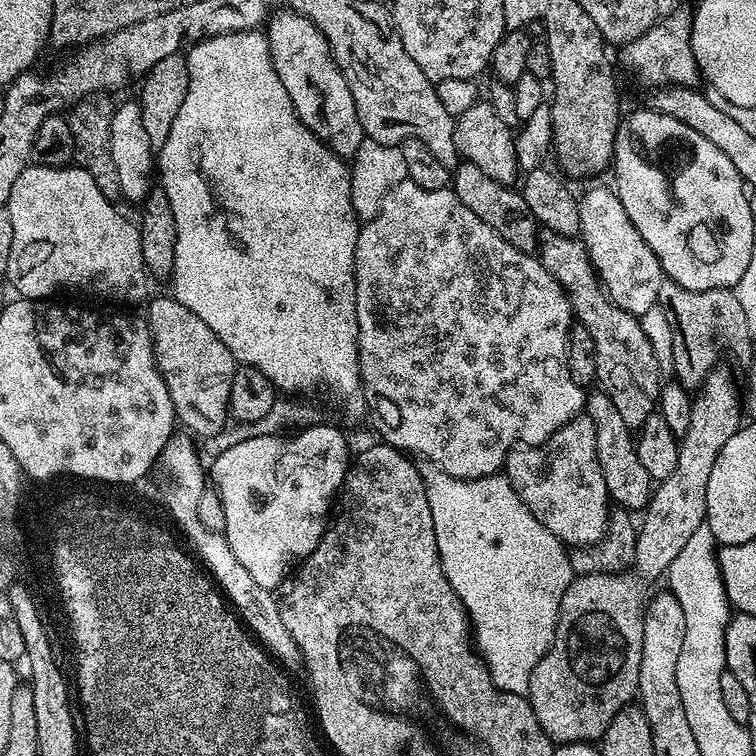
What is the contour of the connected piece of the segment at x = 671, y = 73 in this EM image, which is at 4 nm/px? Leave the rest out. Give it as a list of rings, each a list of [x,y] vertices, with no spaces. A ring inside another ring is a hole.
[[[680,6],[659,24],[646,28],[638,38],[619,49],[620,60],[644,84],[659,90],[665,85],[694,88],[701,83],[702,73],[691,48],[693,13]]]

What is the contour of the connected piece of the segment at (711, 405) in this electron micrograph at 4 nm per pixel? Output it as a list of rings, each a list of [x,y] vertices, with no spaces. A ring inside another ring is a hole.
[[[724,367],[713,368],[695,393],[690,410],[690,426],[686,429],[686,434],[679,437],[678,466],[674,466],[674,474],[670,474],[670,478],[655,485],[652,498],[643,513],[644,524],[642,520],[636,533],[636,559],[631,569],[577,575],[570,586],[566,586],[566,594],[562,594],[560,617],[552,644],[538,666],[534,666],[534,674],[530,674],[530,686],[526,693],[542,730],[557,745],[599,741],[610,726],[614,714],[629,707],[637,699],[640,691],[642,626],[646,607],[644,591],[659,576],[661,579],[667,573],[670,562],[678,558],[678,553],[694,535],[694,530],[705,527],[706,485],[710,482],[710,470],[714,470],[714,462],[718,462],[722,446],[726,446],[726,442],[730,442],[730,438],[734,438],[736,431],[742,427],[742,388],[741,385],[740,388],[736,385],[731,370]]]

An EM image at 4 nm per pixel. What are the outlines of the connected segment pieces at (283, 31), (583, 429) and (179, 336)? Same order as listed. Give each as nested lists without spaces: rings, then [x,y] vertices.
[[[291,10],[283,11],[277,16],[275,13],[266,24],[274,70],[278,70],[278,78],[282,78],[282,86],[286,86],[286,94],[290,94],[300,121],[334,154],[352,158],[365,135],[358,122],[352,91],[336,65],[332,47],[310,18]]]
[[[575,416],[545,444],[517,451],[515,456],[507,461],[506,478],[530,514],[534,514],[550,534],[568,546],[591,546],[604,539],[608,531],[610,497],[606,478],[602,478],[594,422],[590,417]]]
[[[171,295],[155,296],[147,301],[146,323],[152,335],[156,368],[166,382],[166,390],[170,390],[176,419],[197,437],[218,434],[230,420],[230,386],[234,382],[238,361],[232,357],[222,338],[218,338],[218,334],[214,334],[198,314],[186,310],[186,306]]]

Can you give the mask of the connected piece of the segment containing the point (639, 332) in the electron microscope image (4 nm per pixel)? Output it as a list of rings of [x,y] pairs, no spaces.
[[[545,231],[538,240],[538,259],[541,269],[556,279],[564,293],[567,294],[579,327],[590,330],[590,338],[594,338],[596,380],[599,387],[622,413],[622,419],[626,422],[626,426],[633,430],[639,430],[646,422],[646,418],[650,418],[650,414],[657,411],[662,383],[662,377],[660,377],[662,369],[658,358],[654,358],[654,346],[650,346],[650,338],[646,338],[646,330],[640,325],[640,317],[622,310],[609,298],[604,290],[604,285],[600,283],[596,275],[596,267],[588,257],[588,249],[585,248],[583,239]]]

